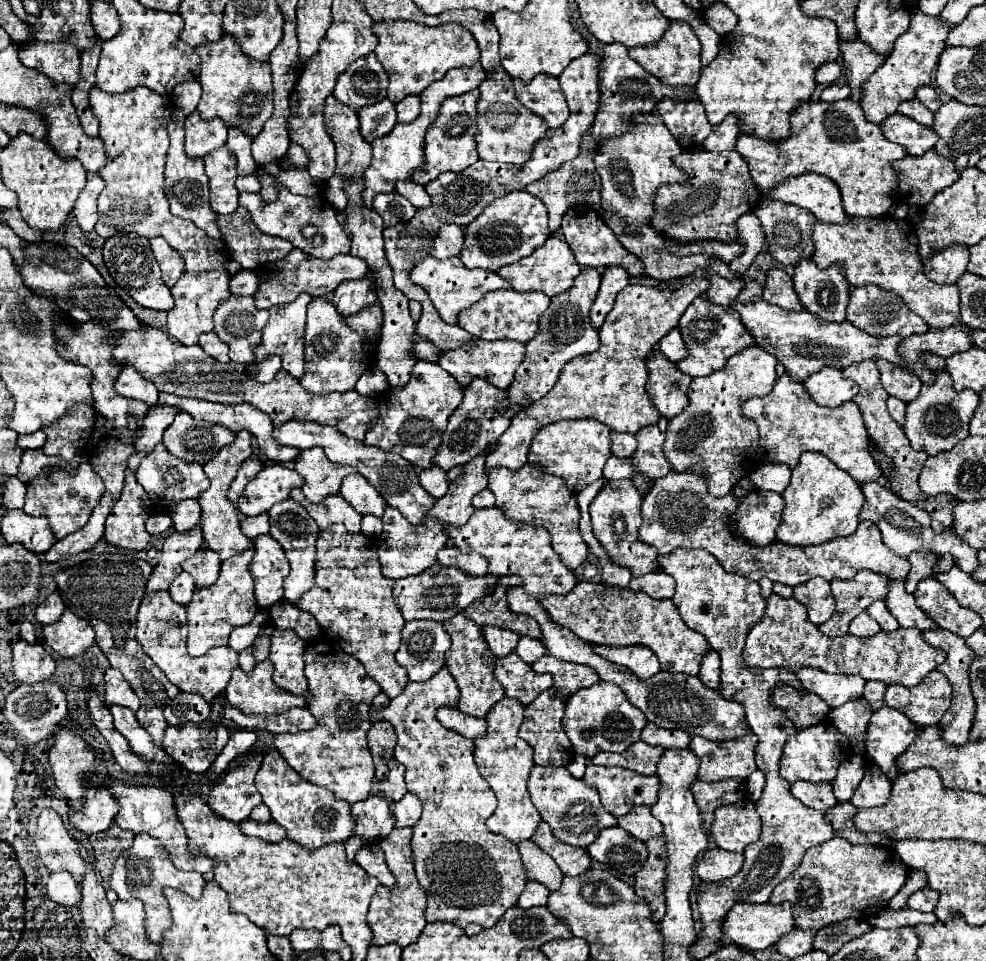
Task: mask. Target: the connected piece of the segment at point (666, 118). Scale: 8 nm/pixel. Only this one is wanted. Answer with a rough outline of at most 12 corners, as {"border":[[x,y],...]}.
{"border":[[666,97],[656,103],[668,131],[698,151],[712,131],[704,105]]}

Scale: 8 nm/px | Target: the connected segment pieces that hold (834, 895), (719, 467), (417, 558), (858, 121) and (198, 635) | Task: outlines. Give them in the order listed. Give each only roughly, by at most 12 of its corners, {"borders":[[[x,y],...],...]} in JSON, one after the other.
{"borders":[[[838,837],[804,853],[770,903],[798,929],[868,919],[908,875],[894,849]],[[758,345],[694,377],[664,457],[724,497],[746,477],[758,427],[740,407],[774,387]],[[486,455],[428,511],[420,525],[388,507],[378,557],[388,579],[418,575],[436,563],[450,525],[474,513],[486,489]],[[856,101],[802,103],[782,143],[740,135],[764,195],[820,173],[852,217],[898,201],[906,157]],[[250,555],[222,563],[188,603],[188,655],[226,647],[258,603]]]}

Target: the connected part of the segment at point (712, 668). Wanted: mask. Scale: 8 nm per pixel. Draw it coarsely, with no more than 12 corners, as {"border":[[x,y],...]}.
{"border":[[706,653],[700,675],[710,689],[720,689],[718,655]]}

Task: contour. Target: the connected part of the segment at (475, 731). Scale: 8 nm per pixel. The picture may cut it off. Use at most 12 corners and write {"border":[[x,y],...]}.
{"border":[[450,713],[452,731],[470,739],[486,733],[484,719]]}

